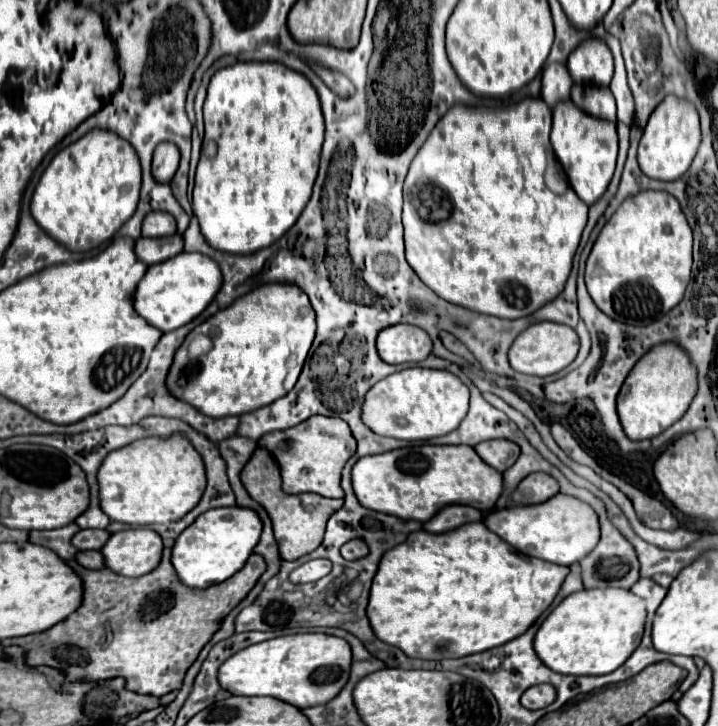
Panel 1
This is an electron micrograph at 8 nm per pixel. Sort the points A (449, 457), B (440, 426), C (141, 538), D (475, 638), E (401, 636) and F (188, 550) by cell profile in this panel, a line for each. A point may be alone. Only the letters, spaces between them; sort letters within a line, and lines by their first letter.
A
B
C
D E
F

